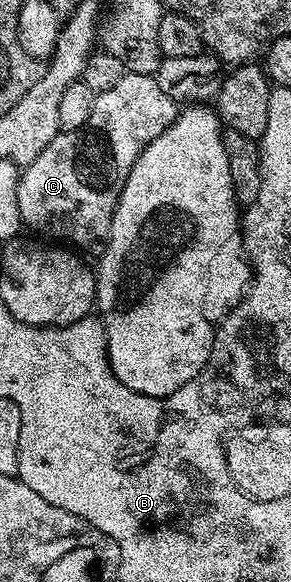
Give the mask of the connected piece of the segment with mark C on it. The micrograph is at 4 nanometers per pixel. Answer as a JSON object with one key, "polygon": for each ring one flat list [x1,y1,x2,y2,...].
{"polygon":[[125,71,118,86,95,93,93,109,87,124,74,132,61,130,58,135,30,162,20,173,18,182,18,206,23,225,38,234,52,238,68,238,86,248,101,247,109,236,112,214,117,200,124,189,126,178,142,150,158,134,162,134,176,121,178,105,158,86,155,75,147,76,137,72]]}

